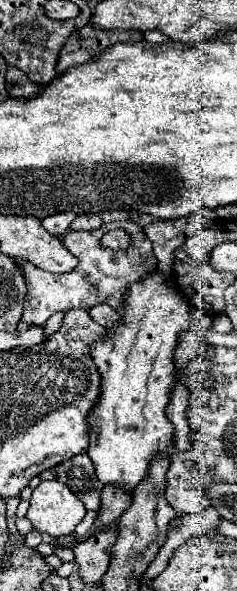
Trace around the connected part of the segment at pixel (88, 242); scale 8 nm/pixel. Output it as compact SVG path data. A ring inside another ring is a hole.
M110 222L110 224L102 224L98 230L92 232L66 232L62 238L64 246L80 260L80 264L76 266L76 270L68 272L68 274L48 274L46 270L40 270L36 266L32 266L30 262L20 262L16 260L22 270L24 276L28 278L28 298L26 298L26 306L24 306L24 314L22 314L22 322L26 324L34 324L34 326L44 326L44 322L56 314L56 312L66 312L72 308L82 308L82 310L90 310L94 304L106 302L110 304L114 310L122 310L124 304L124 294L126 294L126 286L128 282L136 282L142 280L144 276L148 276L148 272L152 272L158 266L158 260L152 252L152 244L144 238L144 232L138 224L134 222ZM110 230L126 230L132 244L126 250L110 250L102 246L102 236Z

